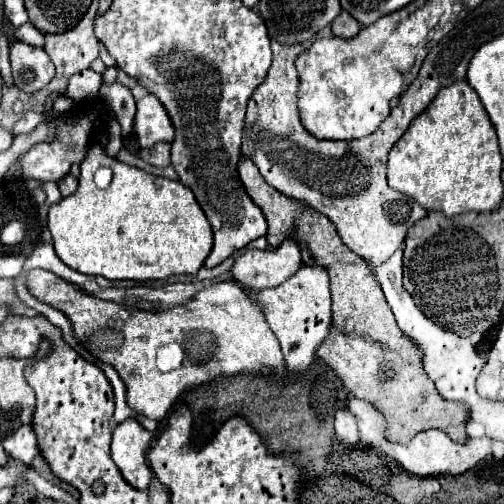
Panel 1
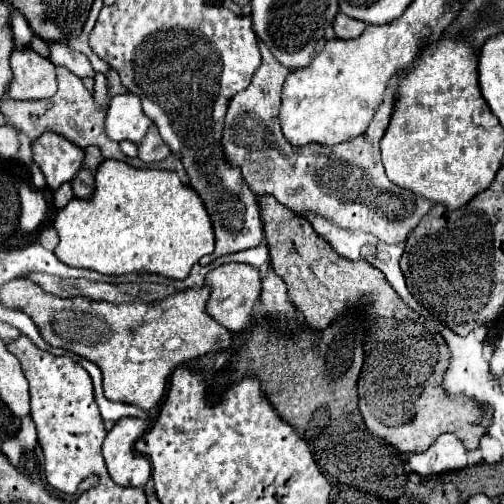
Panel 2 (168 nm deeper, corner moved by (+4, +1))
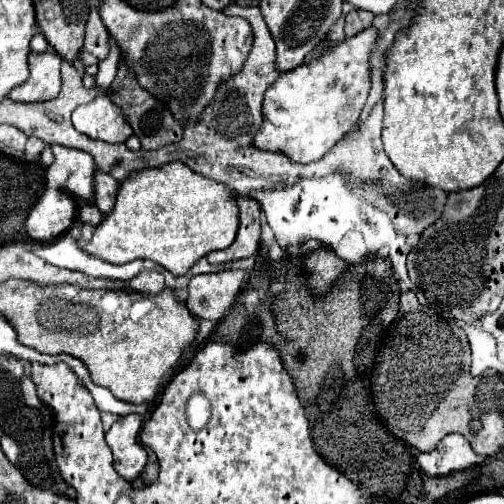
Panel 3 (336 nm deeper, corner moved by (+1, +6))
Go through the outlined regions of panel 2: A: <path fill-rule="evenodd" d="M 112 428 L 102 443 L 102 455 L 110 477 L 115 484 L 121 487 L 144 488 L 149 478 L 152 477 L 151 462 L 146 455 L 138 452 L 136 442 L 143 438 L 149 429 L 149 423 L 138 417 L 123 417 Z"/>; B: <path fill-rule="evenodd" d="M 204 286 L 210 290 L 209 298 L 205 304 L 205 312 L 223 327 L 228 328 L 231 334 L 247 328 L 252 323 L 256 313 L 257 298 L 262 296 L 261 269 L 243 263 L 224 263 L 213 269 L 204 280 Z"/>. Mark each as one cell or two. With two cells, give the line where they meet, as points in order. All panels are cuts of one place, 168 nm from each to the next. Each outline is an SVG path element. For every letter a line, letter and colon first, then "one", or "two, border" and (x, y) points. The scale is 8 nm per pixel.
A: one
B: one

